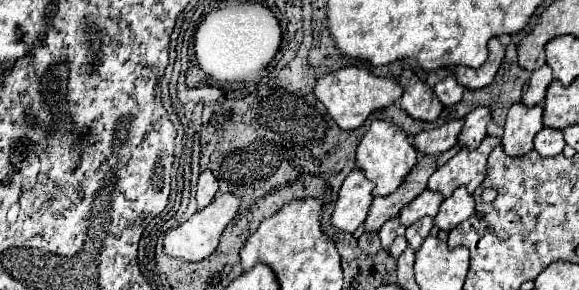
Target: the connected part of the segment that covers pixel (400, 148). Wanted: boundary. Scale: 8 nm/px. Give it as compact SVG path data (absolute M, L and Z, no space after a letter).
M375 120L357 146L355 164L371 182L375 182L373 196L389 196L403 184L407 174L415 166L415 162L417 162L415 156L417 156L417 152L401 128L397 128L395 124L391 124L387 120Z

